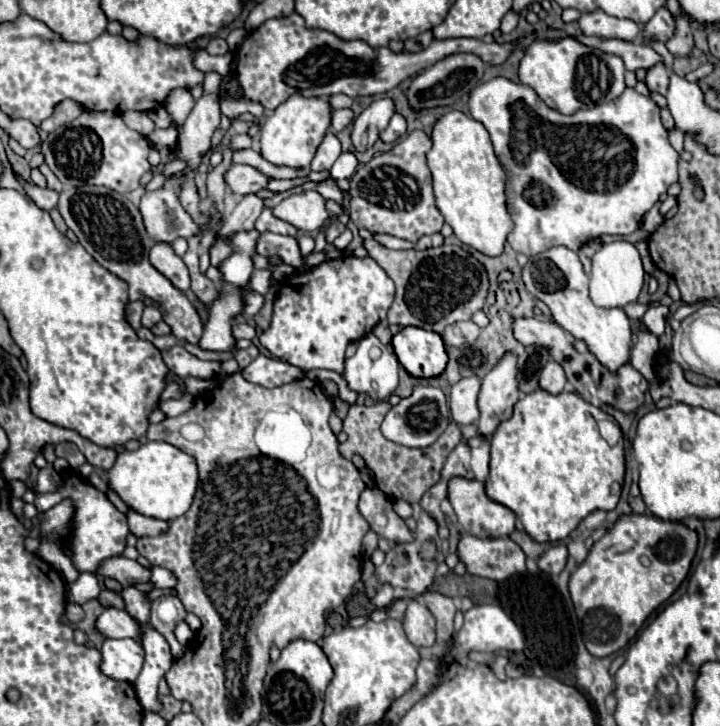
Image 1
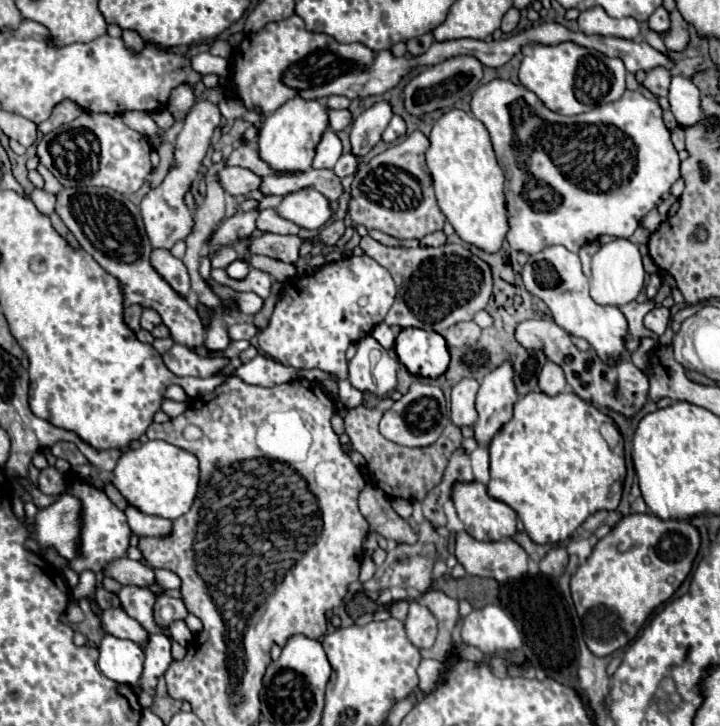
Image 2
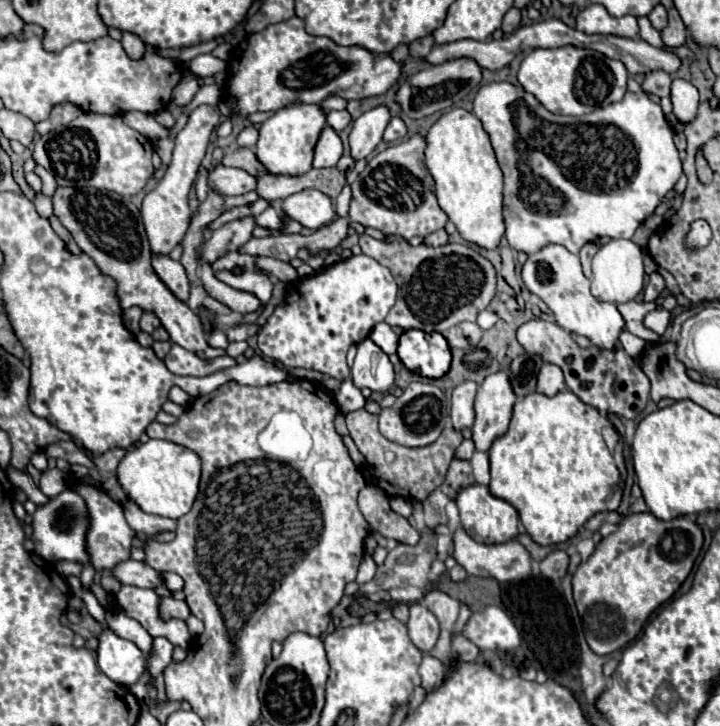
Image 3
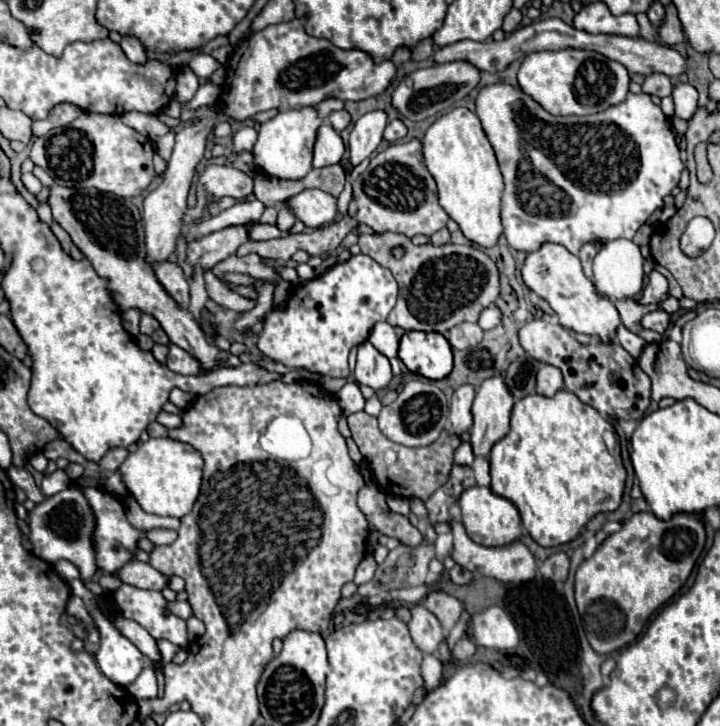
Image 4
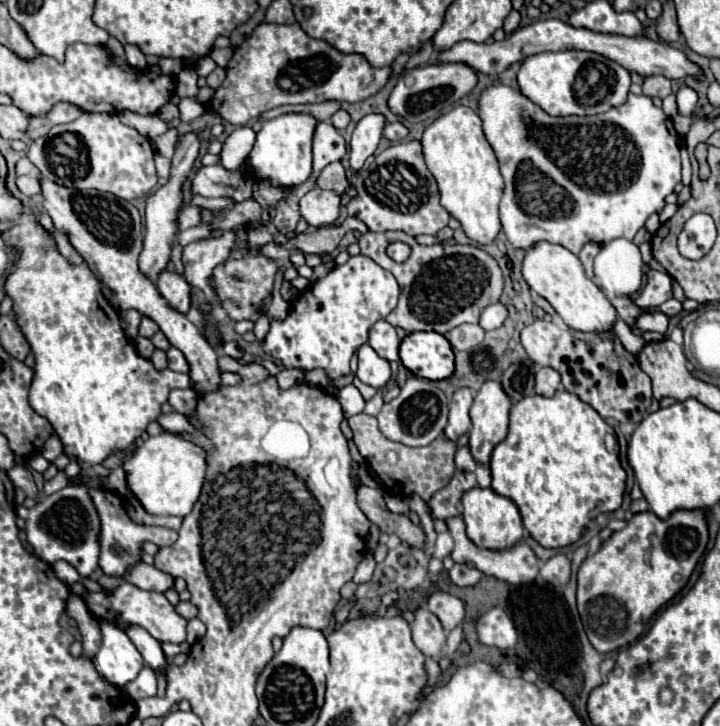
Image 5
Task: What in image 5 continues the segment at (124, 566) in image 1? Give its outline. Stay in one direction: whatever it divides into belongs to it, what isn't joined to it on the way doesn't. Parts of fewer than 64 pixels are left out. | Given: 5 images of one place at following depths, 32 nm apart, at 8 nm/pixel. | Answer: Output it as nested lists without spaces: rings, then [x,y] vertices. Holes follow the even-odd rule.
[[[138,564],[136,568],[132,568],[124,580],[128,580],[130,584],[142,588],[142,590],[154,590],[154,592],[166,592],[166,590],[172,590],[174,588],[174,576],[154,568],[154,566],[148,566],[148,564]]]

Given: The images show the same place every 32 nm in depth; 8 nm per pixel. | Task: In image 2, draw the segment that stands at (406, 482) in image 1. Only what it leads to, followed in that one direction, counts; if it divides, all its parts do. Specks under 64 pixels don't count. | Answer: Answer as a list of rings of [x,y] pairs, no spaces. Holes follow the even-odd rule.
[[[382,398],[376,404],[376,408],[358,406],[354,410],[348,410],[348,414],[344,418],[346,434],[350,436],[352,446],[366,458],[380,490],[384,490],[390,498],[422,502],[426,498],[426,494],[442,482],[450,456],[454,454],[456,448],[460,448],[462,434],[460,434],[460,428],[456,428],[454,424],[448,424],[448,428],[444,428],[440,440],[436,440],[436,444],[430,444],[426,448],[406,448],[400,444],[394,444],[378,432],[378,422],[382,418],[382,412],[384,412],[384,408],[390,408],[390,406],[392,406],[392,400]]]

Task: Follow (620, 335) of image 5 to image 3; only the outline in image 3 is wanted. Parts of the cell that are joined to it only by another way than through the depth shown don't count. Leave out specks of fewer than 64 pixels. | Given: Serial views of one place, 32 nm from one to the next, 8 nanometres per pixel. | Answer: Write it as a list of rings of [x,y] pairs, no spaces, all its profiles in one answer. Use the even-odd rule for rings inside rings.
[[[626,329],[619,336],[619,342],[623,349],[633,358],[635,358],[644,348],[645,341],[634,336]]]

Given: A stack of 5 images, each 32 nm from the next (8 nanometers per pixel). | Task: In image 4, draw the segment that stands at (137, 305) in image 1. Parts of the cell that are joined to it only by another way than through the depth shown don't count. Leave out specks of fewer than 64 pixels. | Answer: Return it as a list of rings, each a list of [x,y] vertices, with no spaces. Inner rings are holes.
[[[126,310],[122,312],[122,326],[130,336],[138,336],[138,324],[140,324],[140,312],[138,310]]]

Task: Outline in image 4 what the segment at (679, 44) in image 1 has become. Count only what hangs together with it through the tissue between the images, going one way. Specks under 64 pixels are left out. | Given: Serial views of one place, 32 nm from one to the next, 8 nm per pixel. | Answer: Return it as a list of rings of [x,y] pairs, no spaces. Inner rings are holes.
[[[668,4],[664,10],[666,10],[664,24],[660,24],[660,28],[658,28],[658,36],[660,36],[660,40],[664,44],[674,46],[674,44],[678,44],[678,42],[684,40],[684,32],[682,32],[680,20],[676,16],[676,8],[672,4]]]

